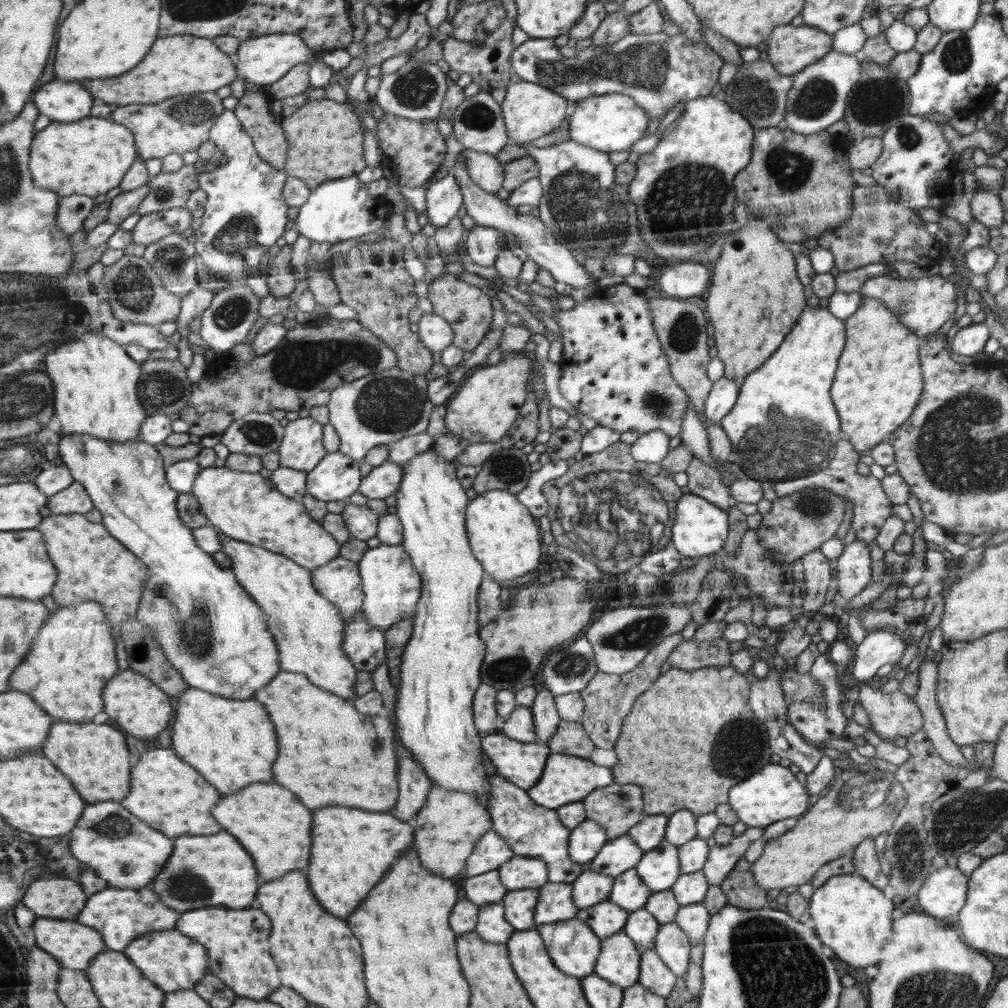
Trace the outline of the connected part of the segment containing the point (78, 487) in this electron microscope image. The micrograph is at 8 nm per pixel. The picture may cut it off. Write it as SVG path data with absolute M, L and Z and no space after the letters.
M76 481L66 491L51 497L52 514L92 512L96 508L95 500L90 496L86 485Z

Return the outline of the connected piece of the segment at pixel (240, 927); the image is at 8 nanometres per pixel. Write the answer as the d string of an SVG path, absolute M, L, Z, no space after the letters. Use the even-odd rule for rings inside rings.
M202 908L186 912L176 928L202 944L208 944L210 972L225 980L239 994L254 1000L267 1000L282 984L278 968L268 952L270 918L262 910L232 910L232 908Z

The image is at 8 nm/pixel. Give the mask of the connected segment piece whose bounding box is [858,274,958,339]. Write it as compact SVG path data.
M930 274L926 277L915 279L894 279L890 275L875 276L866 280L858 292L864 297L870 297L883 301L895 316L899 318L900 324L906 325L920 339L928 336L930 332L936 332L946 320L950 320L956 310L956 290L952 282L946 282L940 278L940 274Z

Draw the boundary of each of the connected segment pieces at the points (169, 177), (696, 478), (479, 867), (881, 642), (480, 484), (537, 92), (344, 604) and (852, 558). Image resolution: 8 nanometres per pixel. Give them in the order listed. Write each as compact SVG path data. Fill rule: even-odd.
M186 165L182 170L173 173L156 175L151 179L152 192L141 204L138 216L186 207L192 193L201 189L201 174L196 165Z
M693 457L685 472L688 476L688 490L691 493L696 493L696 496L704 497L712 504L719 505L727 513L730 506L735 506L734 498L722 484L722 476L702 460Z
M491 830L476 844L475 850L467 860L466 876L473 877L499 870L514 856L514 850L505 838Z
M874 631L856 645L853 649L854 667L853 676L849 679L851 684L867 682L876 675L878 668L884 664L896 665L903 658L906 644L902 637L892 631Z
M500 448L479 468L472 485L478 495L495 490L504 490L517 495L528 486L532 472L532 462L521 448Z
M528 81L511 84L507 87L504 102L501 104L504 125L508 131L508 143L530 143L556 131L566 121L566 108L568 99L552 89L544 88L543 85Z
M338 555L330 563L312 571L312 584L316 591L340 608L345 624L350 624L362 613L366 593L356 561Z
M856 540L845 545L842 554L837 558L838 594L848 602L871 583L872 570L868 552L868 544Z

